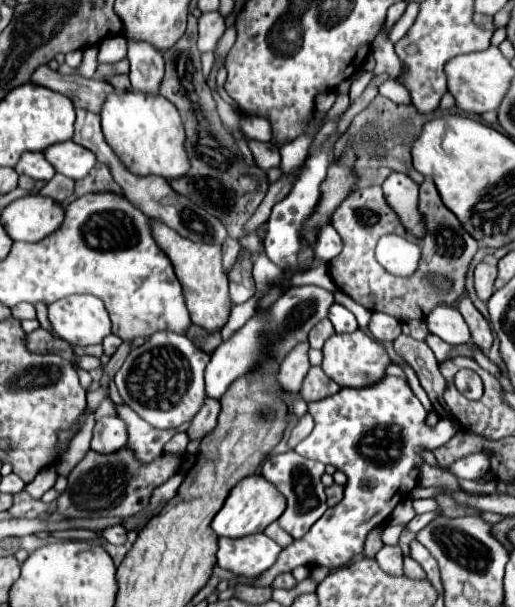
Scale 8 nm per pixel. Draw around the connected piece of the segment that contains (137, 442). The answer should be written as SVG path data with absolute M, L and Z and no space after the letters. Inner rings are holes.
M127 405L117 407L119 417L125 421L127 431L129 431L129 447L137 451L137 457L143 461L151 461L163 451L165 443L177 433L177 431L187 431L189 421L183 423L177 429L155 429L149 423L145 423L135 411L131 411Z

